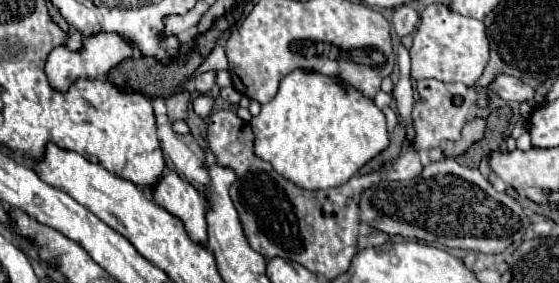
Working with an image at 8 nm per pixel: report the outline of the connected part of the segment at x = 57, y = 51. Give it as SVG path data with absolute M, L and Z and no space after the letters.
M95 33L95 37L87 37L87 41L83 41L83 49L71 51L63 45L55 47L47 59L47 67L45 73L49 77L51 87L59 89L59 91L67 91L67 87L71 83L75 83L81 77L87 79L105 79L107 73L123 59L131 57L135 53L135 45L131 45L131 41L123 41L123 37L119 37L119 33Z

